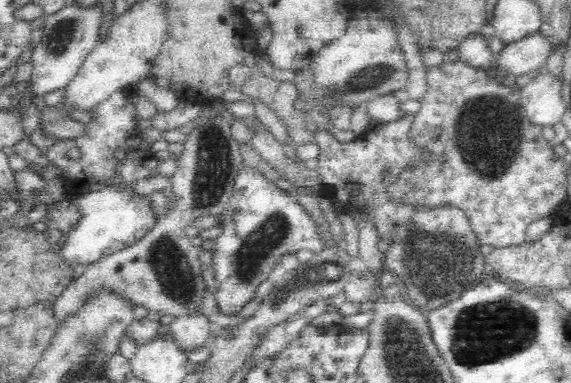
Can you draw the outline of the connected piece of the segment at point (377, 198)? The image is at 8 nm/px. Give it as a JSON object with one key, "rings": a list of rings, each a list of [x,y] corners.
{"rings":[[[404,116],[402,120],[390,121],[382,128],[364,131],[360,136],[350,142],[336,141],[328,132],[321,130],[314,133],[319,145],[318,165],[315,170],[321,184],[336,186],[336,198],[344,204],[346,212],[352,220],[357,220],[355,214],[358,211],[370,211],[374,215],[374,221],[380,229],[381,237],[388,238],[390,246],[385,253],[383,266],[388,268],[398,280],[405,285],[410,301],[423,311],[434,310],[444,306],[447,302],[459,297],[459,294],[468,286],[480,280],[488,272],[484,266],[485,256],[480,252],[480,245],[476,241],[476,235],[472,233],[467,216],[463,210],[444,206],[434,210],[415,210],[409,206],[393,204],[387,200],[386,185],[405,167],[412,159],[426,159],[424,152],[411,146],[407,142],[407,136],[411,127],[412,116]]]}

